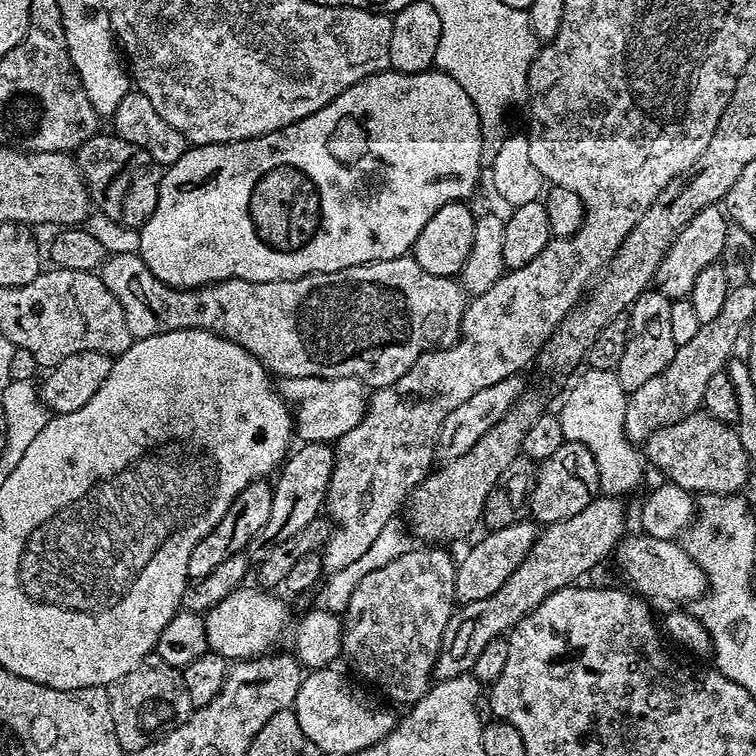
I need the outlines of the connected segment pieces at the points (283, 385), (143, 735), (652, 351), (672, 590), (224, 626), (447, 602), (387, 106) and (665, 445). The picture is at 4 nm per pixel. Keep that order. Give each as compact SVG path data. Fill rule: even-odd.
M290 378L279 381L278 391L294 413L294 432L309 444L335 442L358 422L368 408L369 389L358 378ZM301 436L301 437L300 437Z
M155 654L138 662L138 666L121 680L107 685L107 690L110 710L114 714L114 734L118 734L118 742L125 754L135 754L142 746L161 740L167 732L182 726L194 711L183 671L170 666L170 662L162 662Z
M649 290L643 292L632 303L628 318L628 337L626 338L626 354L622 354L622 362L614 369L618 381L630 394L638 390L638 386L650 382L654 374L662 374L666 366L670 366L670 358L674 358L678 345L674 342L670 326L670 306L672 301L660 292Z
M628 534L616 545L615 560L628 586L649 602L665 600L672 604L668 606L688 606L708 591L708 579L702 566L698 566L698 562L686 554L683 543L676 540Z
M241 586L234 594L226 594L218 606L203 613L206 642L209 649L222 654L228 661L263 657L280 640L288 624L288 608L276 597L277 593L259 586Z
M416 547L394 558L394 562L386 562L386 566L370 570L370 574L360 579L342 613L340 630L340 656L353 668L351 671L365 685L377 684L389 701L397 700L403 706L418 703L428 692L433 679L432 667L436 665L442 634L446 630L446 622L450 622L452 617L456 595L457 561L454 556L452 560L451 554L444 549L447 547Z
M439 70L426 72L379 72L338 94L334 102L322 106L314 114L302 118L298 123L274 130L265 136L239 140L229 144L202 144L189 147L178 158L178 162L164 168L164 177L158 190L158 206L154 214L140 229L140 251L146 266L159 280L172 288L202 288L206 284L217 284L220 280L245 280L246 282L274 282L296 280L315 272L346 270L346 266L365 264L375 260L389 260L409 255L412 244L422 234L422 226L442 210L442 206L453 202L464 202L480 180L482 165L482 134L478 110L469 94L454 78Z
M703 410L682 418L677 424L654 430L654 434L650 434L650 438L643 441L642 452L647 463L651 467L653 464L664 475L661 477L665 481L682 486L691 493L713 492L714 494L730 496L743 493L745 491L743 488L748 484L750 465L746 450L742 446L742 438L736 433L733 425L723 424L721 420L709 416Z

